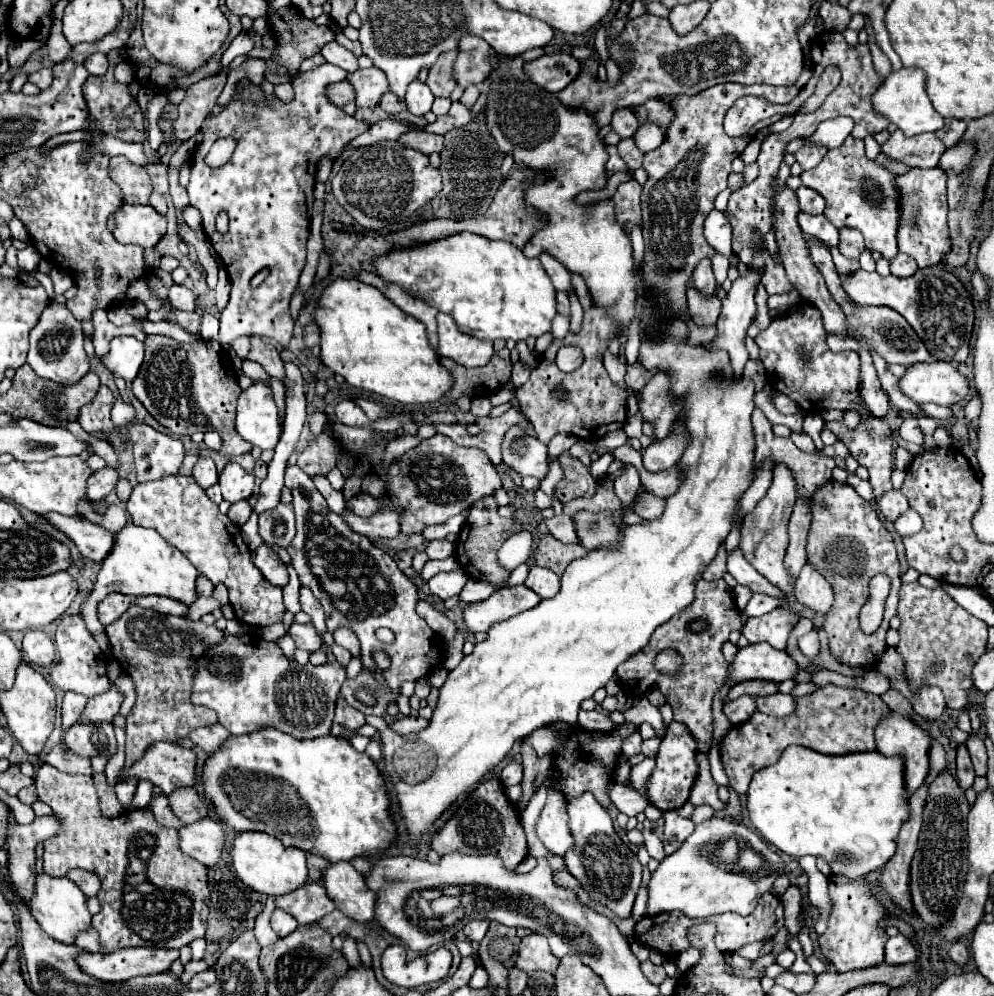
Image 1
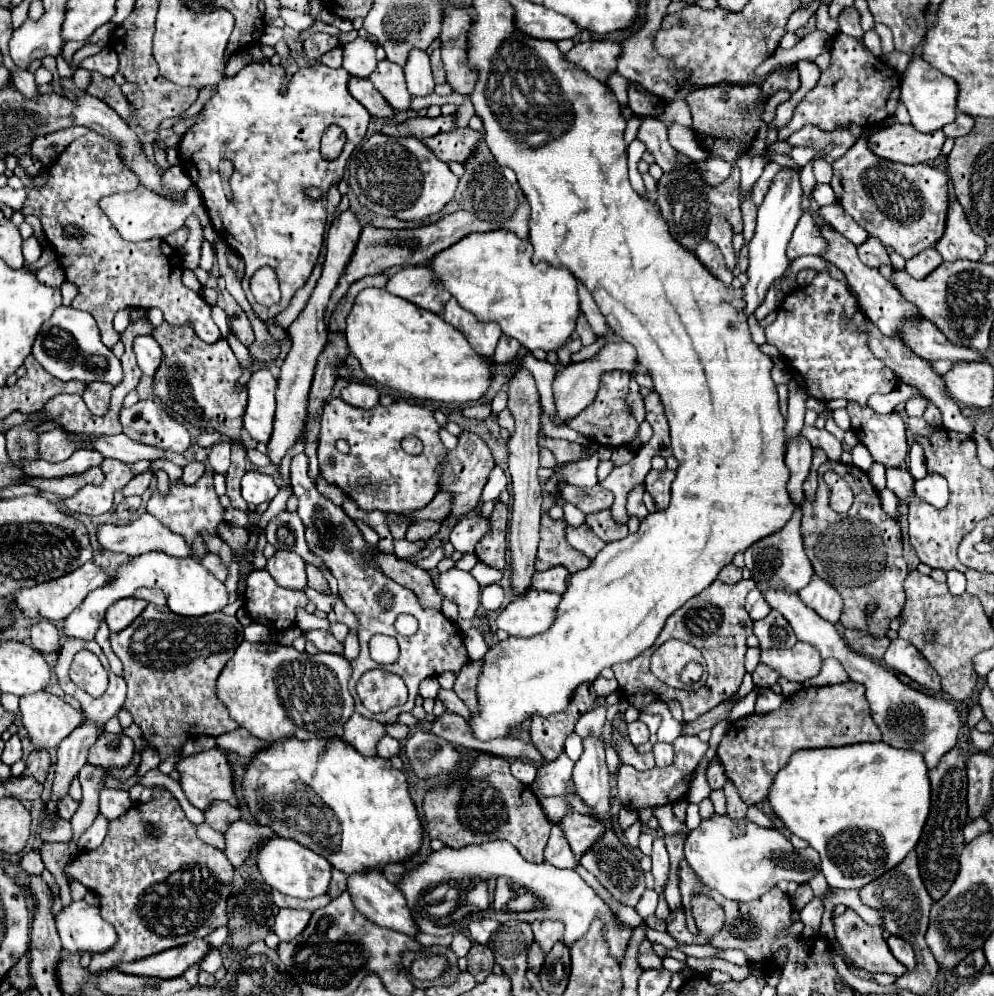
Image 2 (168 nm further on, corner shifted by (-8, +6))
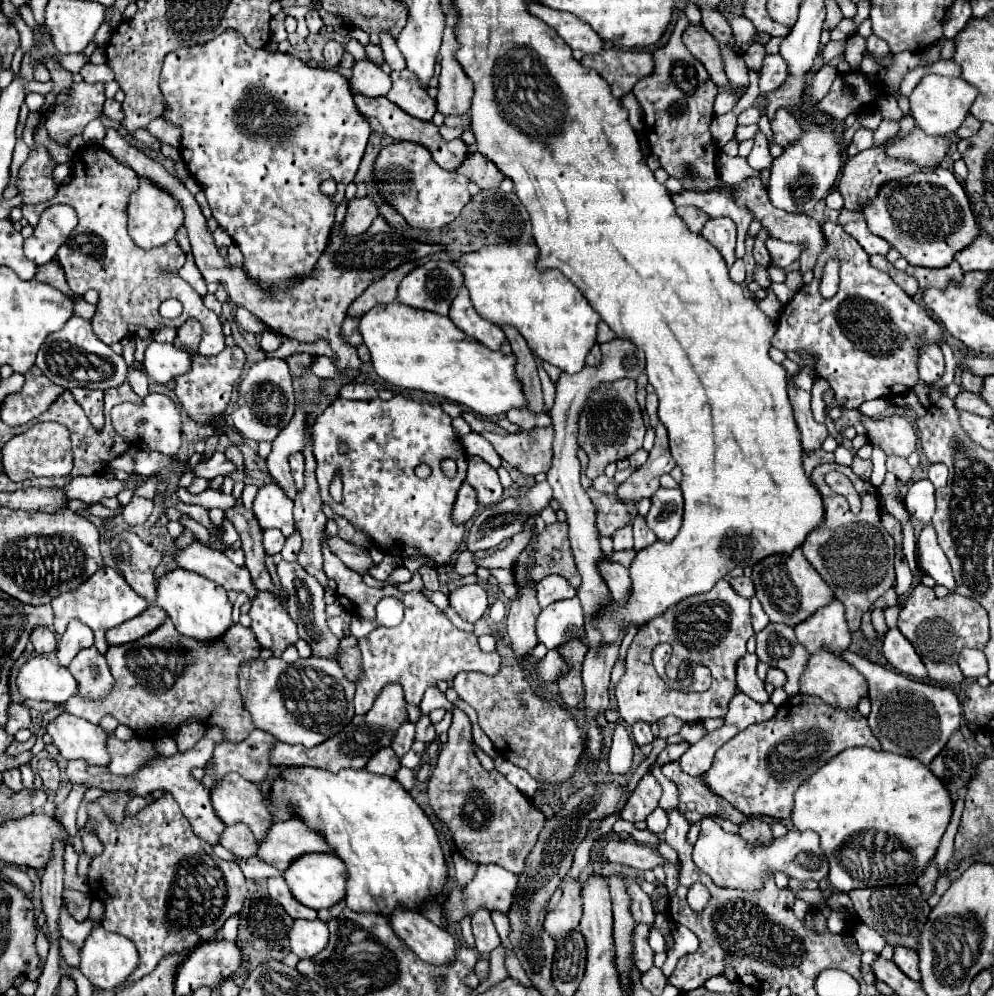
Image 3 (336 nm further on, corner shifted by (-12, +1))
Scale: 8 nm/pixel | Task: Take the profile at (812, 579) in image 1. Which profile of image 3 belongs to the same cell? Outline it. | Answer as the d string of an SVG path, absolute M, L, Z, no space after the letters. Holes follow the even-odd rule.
M832 600L822 610L816 610L806 622L800 622L796 628L798 642L806 646L812 654L820 650L824 644L834 650L844 650L850 646L850 630L844 618L844 606L840 600Z

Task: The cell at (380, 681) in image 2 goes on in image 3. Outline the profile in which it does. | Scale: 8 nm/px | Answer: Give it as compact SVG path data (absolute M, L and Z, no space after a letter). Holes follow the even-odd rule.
M386 684L378 698L374 700L370 712L366 716L354 716L354 720L334 738L314 746L314 748L304 748L302 744L284 744L276 742L270 750L270 764L272 768L278 766L316 766L316 768L326 768L332 772L338 772L342 768L364 768L368 758L382 746L390 746L390 740L396 732L396 728L408 720L408 710L406 710L406 700L402 694L402 686L398 684Z

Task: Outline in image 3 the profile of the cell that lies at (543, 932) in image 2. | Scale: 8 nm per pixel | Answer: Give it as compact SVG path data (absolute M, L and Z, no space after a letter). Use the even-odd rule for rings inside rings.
M568 882L564 886L564 894L558 902L558 906L546 914L544 926L546 932L558 940L562 934L568 934L570 930L576 930L582 916L582 898L580 898L580 884Z

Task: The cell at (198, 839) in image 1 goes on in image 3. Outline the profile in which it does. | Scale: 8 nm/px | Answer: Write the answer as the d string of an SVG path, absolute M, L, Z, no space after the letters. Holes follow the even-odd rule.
M290 818L282 822L274 819L266 838L258 842L256 856L284 872L294 858L306 852L330 852L330 848L322 834L310 830L302 820Z

